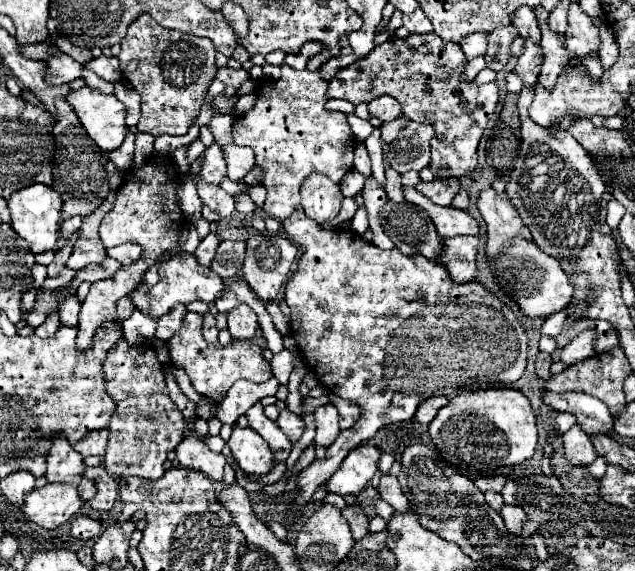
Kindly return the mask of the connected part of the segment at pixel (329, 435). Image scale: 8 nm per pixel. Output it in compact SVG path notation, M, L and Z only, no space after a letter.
M326 404L316 408L314 412L316 416L316 444L328 448L330 444L334 444L334 440L340 434L338 428L338 410L334 408L334 404Z

